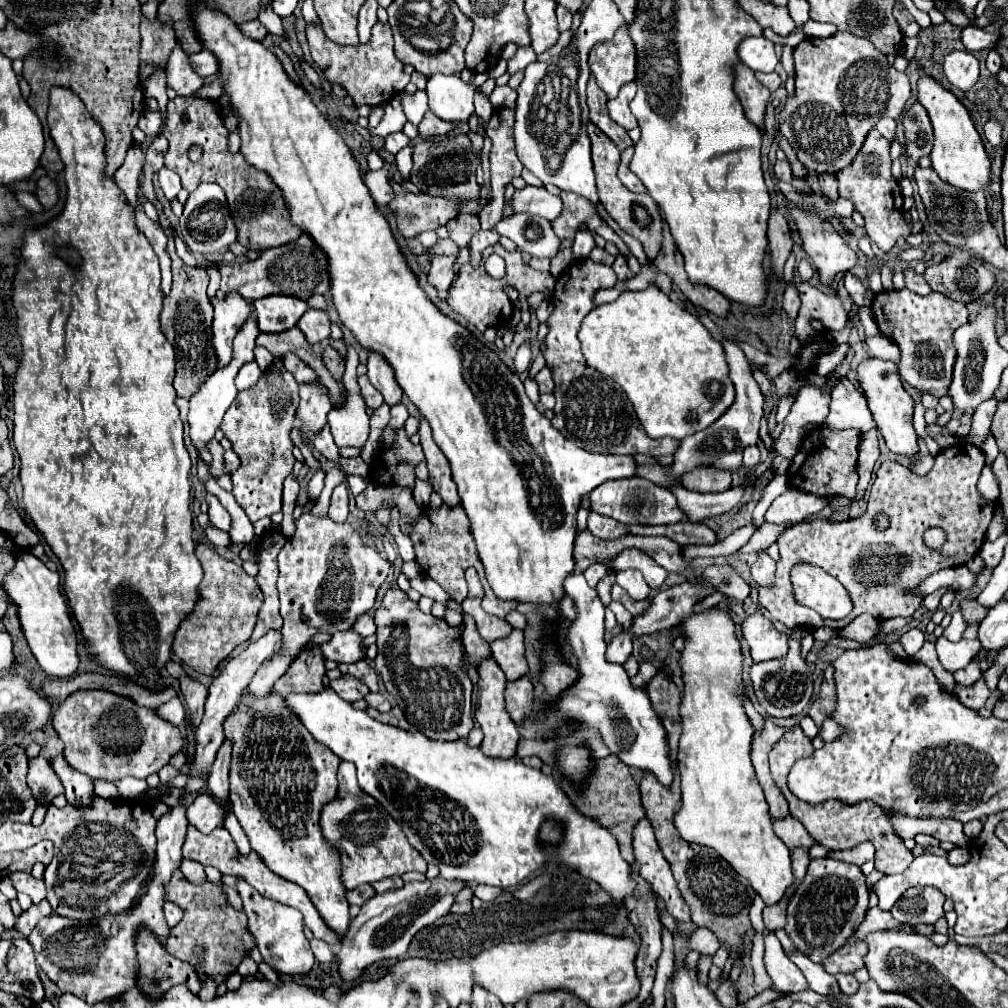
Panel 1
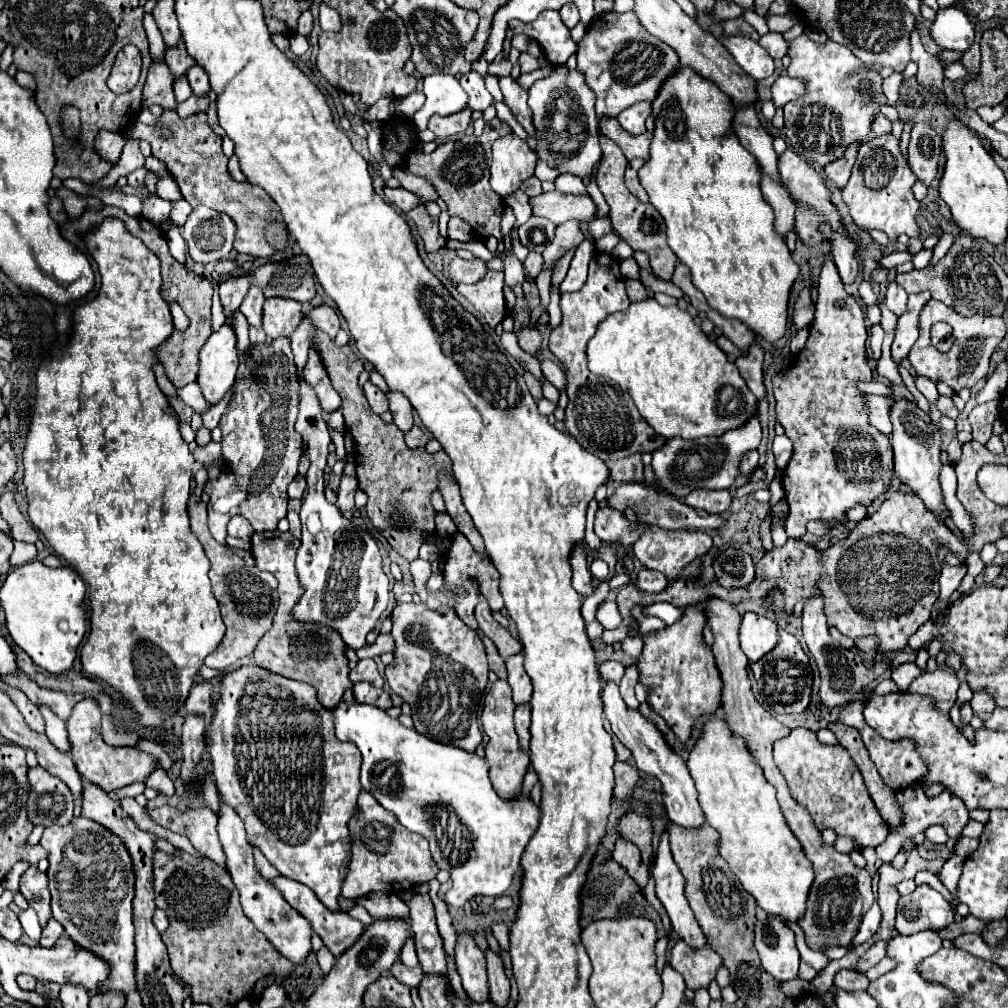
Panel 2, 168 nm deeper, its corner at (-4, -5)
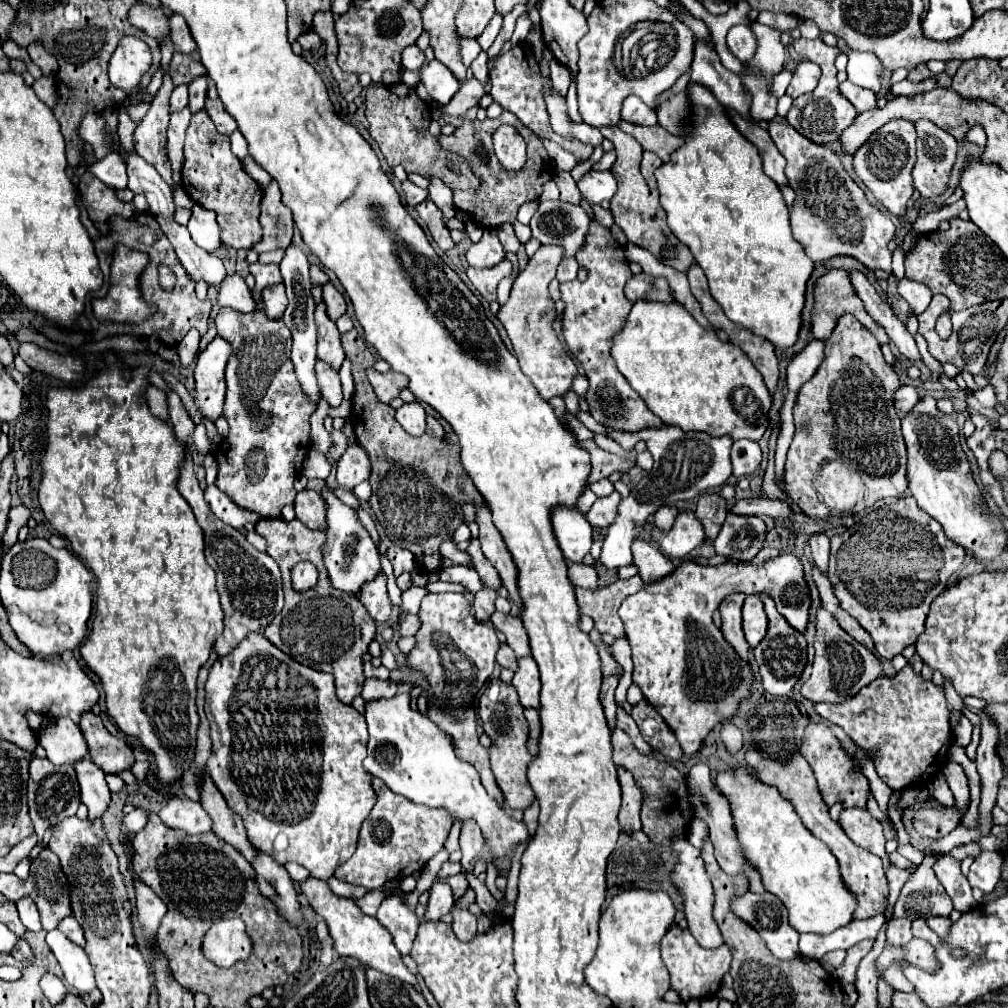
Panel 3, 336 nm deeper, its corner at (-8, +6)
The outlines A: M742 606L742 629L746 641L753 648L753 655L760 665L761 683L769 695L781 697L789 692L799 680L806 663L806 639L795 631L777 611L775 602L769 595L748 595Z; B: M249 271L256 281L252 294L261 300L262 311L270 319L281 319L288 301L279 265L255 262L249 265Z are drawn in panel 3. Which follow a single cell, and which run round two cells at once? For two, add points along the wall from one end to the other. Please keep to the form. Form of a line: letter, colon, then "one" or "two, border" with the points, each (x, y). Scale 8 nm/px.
A: two, border (759, 595), (767, 617), (767, 627), (765, 634), (753, 648)
B: two, border (282, 283), (269, 284), (260, 292), (260, 298)

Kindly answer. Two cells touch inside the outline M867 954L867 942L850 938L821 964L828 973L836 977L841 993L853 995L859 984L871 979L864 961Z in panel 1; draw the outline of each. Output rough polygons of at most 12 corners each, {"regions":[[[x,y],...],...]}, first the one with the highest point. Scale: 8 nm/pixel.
{"regions":[[[850,938],[821,964],[831,975],[871,979],[867,942]],[[853,974],[835,977],[846,995],[856,993],[859,982]]]}

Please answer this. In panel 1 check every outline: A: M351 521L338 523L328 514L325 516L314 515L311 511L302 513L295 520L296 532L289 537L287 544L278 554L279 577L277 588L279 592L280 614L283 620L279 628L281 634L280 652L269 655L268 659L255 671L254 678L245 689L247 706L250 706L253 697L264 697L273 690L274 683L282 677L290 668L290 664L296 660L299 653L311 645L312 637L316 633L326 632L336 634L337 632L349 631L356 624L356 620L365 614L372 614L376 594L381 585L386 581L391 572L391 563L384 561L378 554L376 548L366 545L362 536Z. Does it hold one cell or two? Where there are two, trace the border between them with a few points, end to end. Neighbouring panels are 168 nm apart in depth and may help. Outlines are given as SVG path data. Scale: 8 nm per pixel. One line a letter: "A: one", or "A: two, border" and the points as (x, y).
A: one

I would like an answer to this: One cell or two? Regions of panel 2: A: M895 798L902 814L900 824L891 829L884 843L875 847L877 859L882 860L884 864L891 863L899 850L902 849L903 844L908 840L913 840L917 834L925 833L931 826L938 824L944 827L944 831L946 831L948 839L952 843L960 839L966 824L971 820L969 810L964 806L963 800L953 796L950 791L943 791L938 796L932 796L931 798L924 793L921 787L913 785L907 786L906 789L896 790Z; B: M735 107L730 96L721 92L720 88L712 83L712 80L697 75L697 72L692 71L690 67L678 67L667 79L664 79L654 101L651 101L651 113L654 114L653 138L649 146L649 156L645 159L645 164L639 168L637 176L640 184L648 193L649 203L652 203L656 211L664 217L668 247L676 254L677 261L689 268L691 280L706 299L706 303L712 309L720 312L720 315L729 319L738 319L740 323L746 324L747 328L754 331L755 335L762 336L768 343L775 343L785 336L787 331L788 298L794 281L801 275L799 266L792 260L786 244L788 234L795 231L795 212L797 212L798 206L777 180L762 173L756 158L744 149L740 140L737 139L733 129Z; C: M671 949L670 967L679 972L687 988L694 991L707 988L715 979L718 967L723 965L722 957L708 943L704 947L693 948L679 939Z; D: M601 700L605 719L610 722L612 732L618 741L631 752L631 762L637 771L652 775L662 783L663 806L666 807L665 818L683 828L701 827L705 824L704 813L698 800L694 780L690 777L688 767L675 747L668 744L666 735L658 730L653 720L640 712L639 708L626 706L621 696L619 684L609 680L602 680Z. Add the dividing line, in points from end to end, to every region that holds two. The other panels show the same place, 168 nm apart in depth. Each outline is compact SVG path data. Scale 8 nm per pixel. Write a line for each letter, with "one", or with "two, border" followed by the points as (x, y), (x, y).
A: one
B: two, border (763, 174), (760, 179), (761, 196), (771, 207), (774, 217), (773, 229), (785, 241)
C: one
D: one

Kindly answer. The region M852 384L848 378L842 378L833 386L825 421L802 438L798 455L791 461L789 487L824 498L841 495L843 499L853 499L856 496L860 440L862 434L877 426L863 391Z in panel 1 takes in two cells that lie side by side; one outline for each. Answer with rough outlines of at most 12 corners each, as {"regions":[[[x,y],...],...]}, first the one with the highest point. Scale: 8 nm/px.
{"regions":[[[833,386],[823,424],[862,434],[877,428],[863,391]],[[828,424],[802,438],[789,487],[853,499],[862,433]]]}

